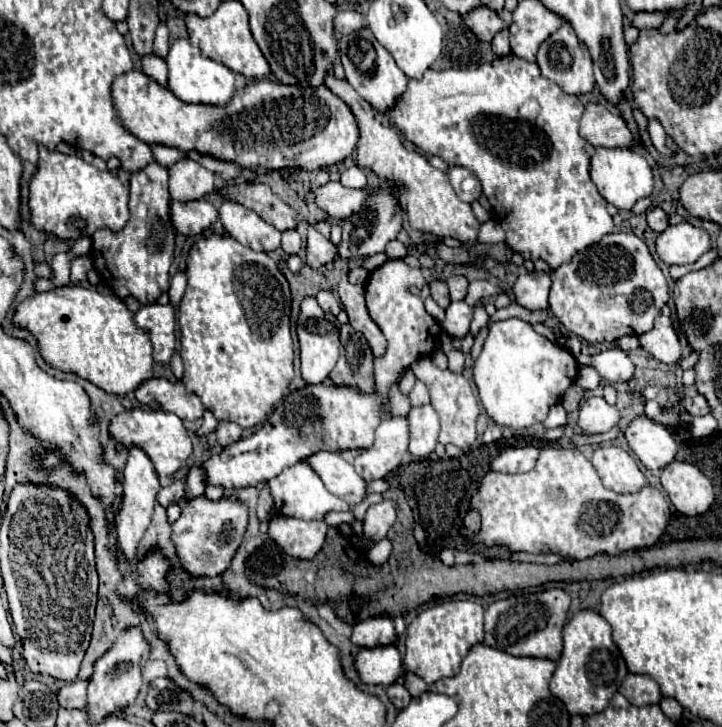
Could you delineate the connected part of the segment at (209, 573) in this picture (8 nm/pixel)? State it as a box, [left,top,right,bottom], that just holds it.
[172,497,248,577]

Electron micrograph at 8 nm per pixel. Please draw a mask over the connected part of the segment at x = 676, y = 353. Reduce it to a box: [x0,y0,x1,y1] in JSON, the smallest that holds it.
[640,315,682,365]

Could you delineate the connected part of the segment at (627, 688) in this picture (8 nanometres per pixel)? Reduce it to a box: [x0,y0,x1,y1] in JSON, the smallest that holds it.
[620,673,662,705]

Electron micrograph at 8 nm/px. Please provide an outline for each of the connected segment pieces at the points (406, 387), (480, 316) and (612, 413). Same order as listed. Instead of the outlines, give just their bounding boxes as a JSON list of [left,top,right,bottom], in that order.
[[398,371,416,395],[470,305,488,335],[578,397,620,435]]

